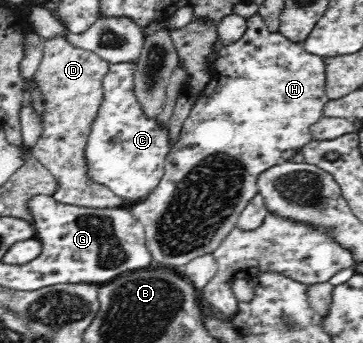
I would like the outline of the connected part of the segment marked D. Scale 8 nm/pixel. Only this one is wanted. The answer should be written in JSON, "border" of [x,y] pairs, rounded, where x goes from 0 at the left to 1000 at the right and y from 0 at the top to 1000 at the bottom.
{"border":[[[179,108],[129,114],[94,233],[118,271],[116,373],[107,408],[83,431],[88,452],[154,519],[163,548],[146,577],[174,595],[234,606],[328,606],[344,583],[242,516],[234,434],[245,388],[284,292],[284,222],[303,187],[270,157],[212,140]]]}

